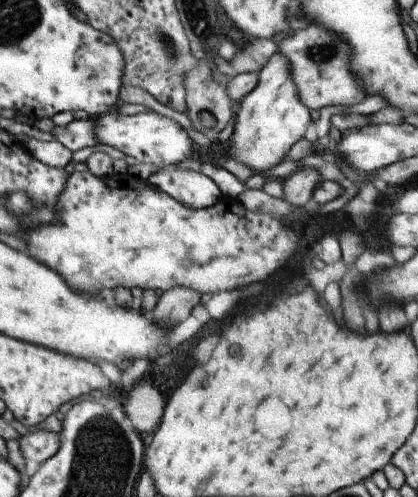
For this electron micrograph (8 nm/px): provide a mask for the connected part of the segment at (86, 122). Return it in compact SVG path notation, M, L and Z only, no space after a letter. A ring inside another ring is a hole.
M73 118L65 126L53 126L49 132L55 142L65 146L67 150L75 152L81 148L93 148L97 144L95 138L95 120L92 118Z

